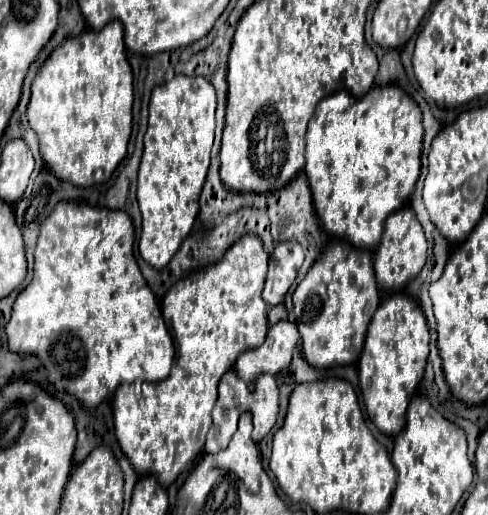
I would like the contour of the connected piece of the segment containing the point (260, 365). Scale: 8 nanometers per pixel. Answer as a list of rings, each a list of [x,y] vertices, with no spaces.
[[[279,321],[279,323],[271,325],[267,339],[261,347],[247,349],[239,355],[239,359],[235,363],[237,375],[245,383],[251,383],[261,373],[275,375],[275,373],[287,369],[299,339],[301,339],[301,335],[299,335],[295,323]]]

